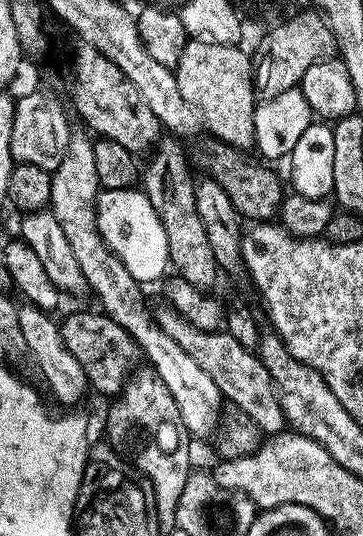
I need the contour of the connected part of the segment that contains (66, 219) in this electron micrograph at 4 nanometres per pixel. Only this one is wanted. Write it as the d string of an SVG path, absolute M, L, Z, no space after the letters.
M76 136L66 144L52 172L50 210L54 218L58 218L58 226L62 226L70 247L74 249L74 258L78 258L78 266L82 266L82 274L86 274L91 295L100 299L99 307L104 315L118 322L118 326L122 326L136 341L143 355L144 352L148 355L147 363L162 378L178 406L180 423L193 437L211 437L222 411L222 397L218 386L214 386L214 378L210 378L210 374L206 374L206 370L202 370L202 366L198 366L198 362L194 362L194 358L190 358L190 354L186 354L186 350L182 350L182 346L178 346L174 338L167 336L154 323L150 312L148 316L144 309L144 296L140 293L143 292L141 285L137 284L130 270L126 270L123 262L100 236L96 197L101 186L98 170L94 170L92 145L93 141L84 136Z

